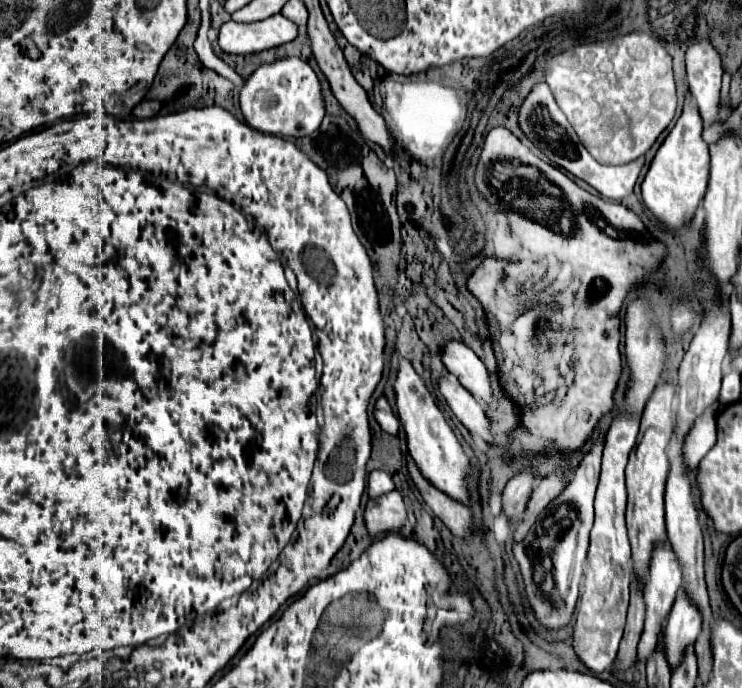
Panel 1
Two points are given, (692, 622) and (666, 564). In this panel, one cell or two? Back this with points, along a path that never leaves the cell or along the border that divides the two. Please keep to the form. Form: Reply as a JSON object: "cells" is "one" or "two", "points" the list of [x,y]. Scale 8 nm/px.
{"cells":"two","points":[[662,633],[663,625],[669,616],[674,598],[677,596],[677,591],[684,586]]}

